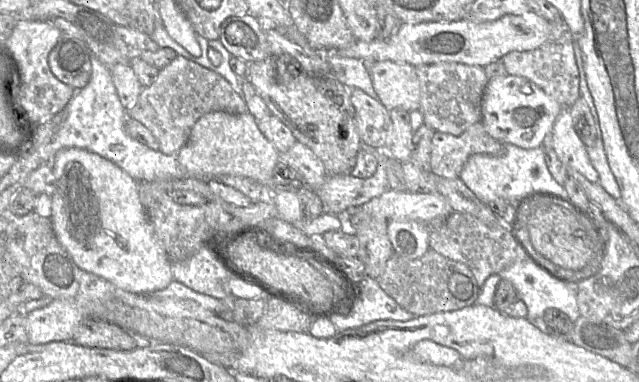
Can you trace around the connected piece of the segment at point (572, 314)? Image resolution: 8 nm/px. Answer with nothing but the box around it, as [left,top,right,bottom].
[475,258,581,323]

